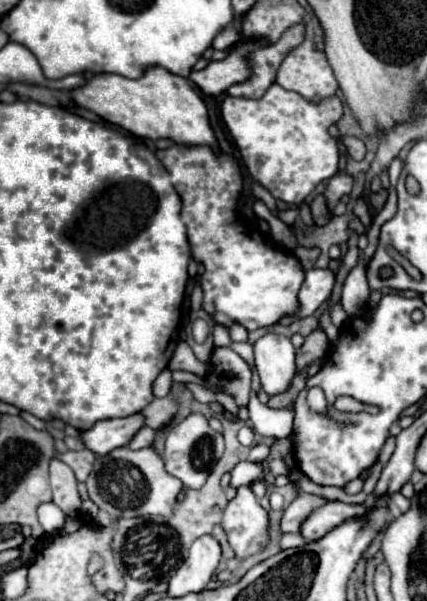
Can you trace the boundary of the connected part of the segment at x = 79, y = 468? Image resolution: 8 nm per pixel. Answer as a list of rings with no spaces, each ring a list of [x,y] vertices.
[[[68,450],[64,454],[56,454],[56,458],[66,462],[74,470],[74,474],[80,482],[84,482],[88,478],[88,474],[92,470],[92,462],[94,462],[94,454],[90,450],[80,450],[80,452],[70,452]]]

